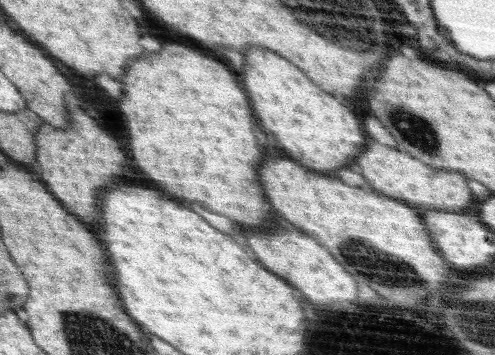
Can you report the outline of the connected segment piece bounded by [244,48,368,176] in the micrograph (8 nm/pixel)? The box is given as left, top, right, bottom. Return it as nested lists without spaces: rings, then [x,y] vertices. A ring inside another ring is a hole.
[[[252,48],[246,54],[244,86],[258,120],[278,138],[288,156],[304,166],[326,175],[348,167],[360,152],[366,150],[366,134],[356,114],[342,106],[334,96],[322,92],[292,62],[270,50]]]

